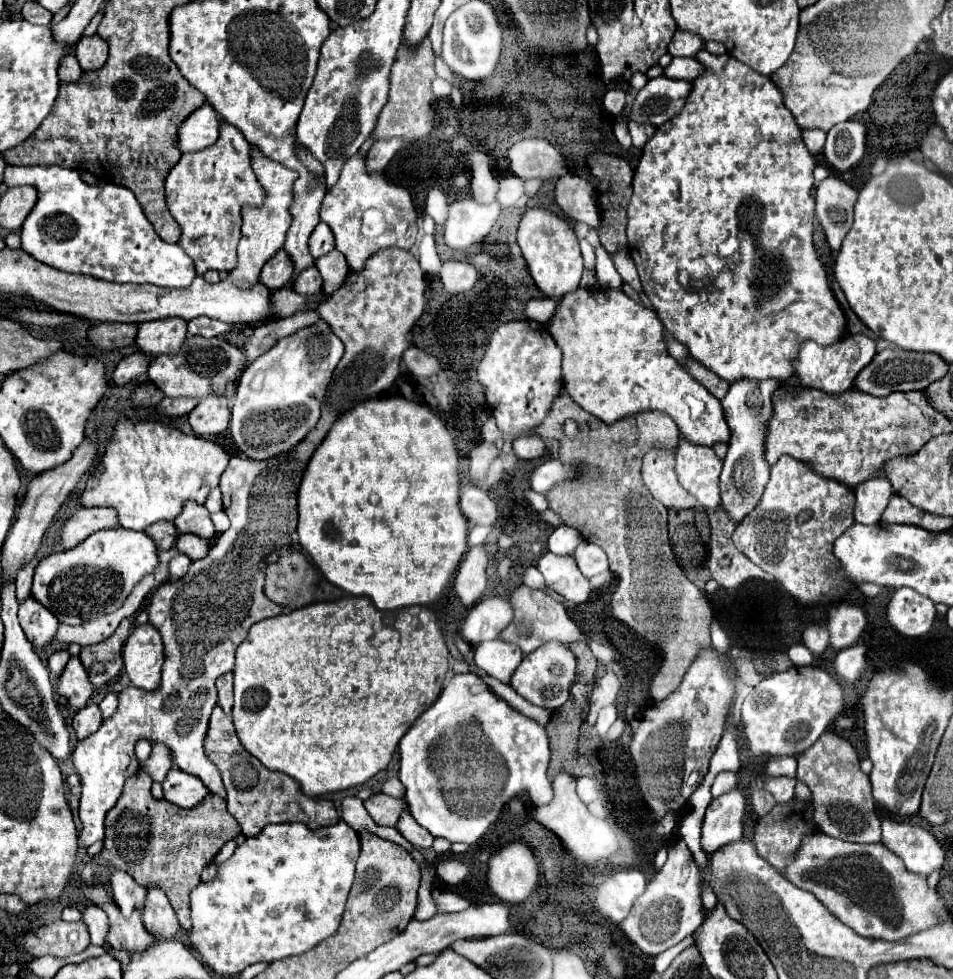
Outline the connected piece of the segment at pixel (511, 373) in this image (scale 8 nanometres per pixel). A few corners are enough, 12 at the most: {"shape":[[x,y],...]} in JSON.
{"shape":[[538,322],[502,324],[478,382],[502,434],[534,434],[564,386]]}

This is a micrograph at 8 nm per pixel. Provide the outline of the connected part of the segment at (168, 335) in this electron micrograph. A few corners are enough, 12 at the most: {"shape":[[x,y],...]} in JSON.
{"shape":[[164,318],[138,326],[136,348],[174,356],[186,320]]}

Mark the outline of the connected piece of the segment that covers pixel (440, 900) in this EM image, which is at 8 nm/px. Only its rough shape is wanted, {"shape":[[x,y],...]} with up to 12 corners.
{"shape":[[432,890],[438,912],[460,912],[470,902],[448,890]]}

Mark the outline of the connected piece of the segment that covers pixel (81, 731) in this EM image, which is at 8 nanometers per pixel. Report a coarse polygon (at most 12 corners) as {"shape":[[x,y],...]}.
{"shape":[[90,702],[72,718],[80,740],[102,724],[98,704]]}

